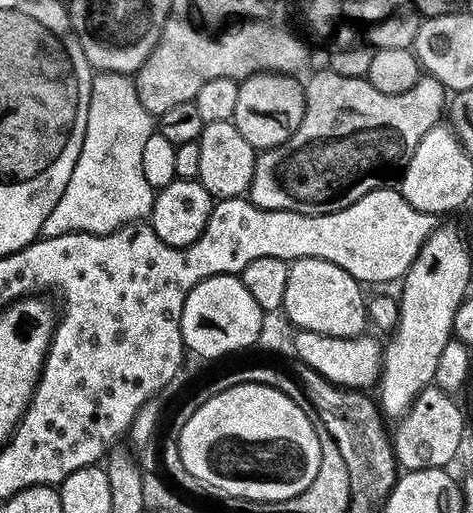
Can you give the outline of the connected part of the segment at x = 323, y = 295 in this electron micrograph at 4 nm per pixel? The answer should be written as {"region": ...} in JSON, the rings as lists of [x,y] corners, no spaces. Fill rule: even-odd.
{"region":[[[302,257],[289,264],[282,312],[296,330],[334,337],[357,337],[369,325],[363,289],[364,286],[355,281],[349,271],[341,271],[337,263]]]}

